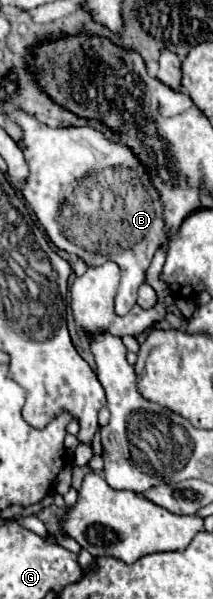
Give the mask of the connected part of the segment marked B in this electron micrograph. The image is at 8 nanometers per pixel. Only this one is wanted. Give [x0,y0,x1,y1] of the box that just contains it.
[16,111,168,315]

